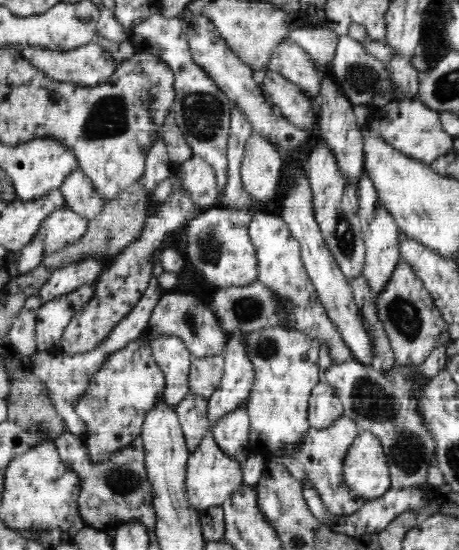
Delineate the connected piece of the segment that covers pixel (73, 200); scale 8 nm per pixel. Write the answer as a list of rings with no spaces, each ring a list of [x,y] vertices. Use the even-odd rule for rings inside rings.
[[[80,169],[71,170],[59,187],[65,207],[78,213],[88,223],[100,215],[107,201],[95,193],[90,178]]]

